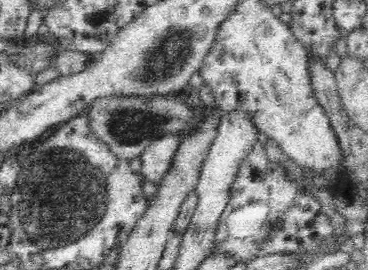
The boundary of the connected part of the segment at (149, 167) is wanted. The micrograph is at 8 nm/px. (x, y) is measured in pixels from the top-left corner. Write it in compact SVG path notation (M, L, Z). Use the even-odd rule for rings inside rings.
M166 134L150 142L140 155L143 180L152 181L157 186L164 179L173 164L182 138L182 135Z

